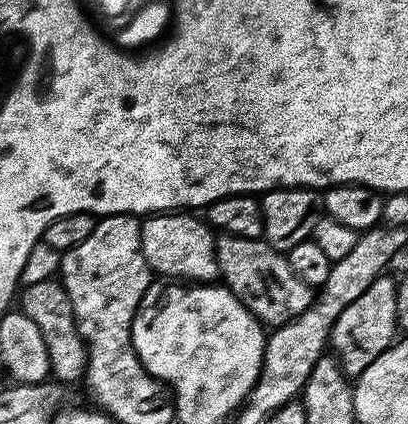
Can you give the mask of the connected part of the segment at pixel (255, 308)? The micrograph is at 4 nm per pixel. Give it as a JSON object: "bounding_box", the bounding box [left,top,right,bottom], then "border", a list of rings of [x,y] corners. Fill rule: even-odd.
{"bounding_box":[215,234,316,328],"border":[[[219,234],[215,240],[219,273],[228,290],[249,308],[249,312],[268,327],[276,328],[293,322],[309,309],[316,291],[293,272],[286,253],[275,250],[263,238],[242,238]]]}

